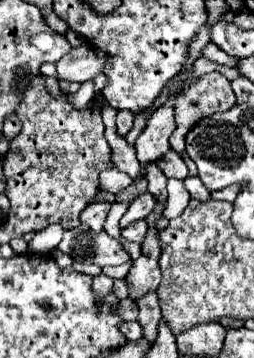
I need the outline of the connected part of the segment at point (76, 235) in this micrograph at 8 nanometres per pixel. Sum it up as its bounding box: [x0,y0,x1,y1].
[58,224,130,266]

